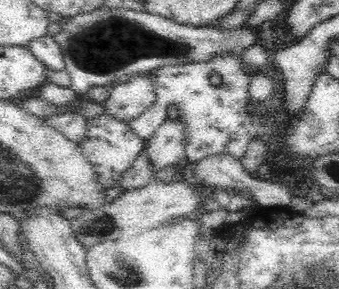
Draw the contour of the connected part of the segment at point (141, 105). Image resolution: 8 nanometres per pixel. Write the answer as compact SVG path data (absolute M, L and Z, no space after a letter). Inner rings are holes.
M151 74L133 75L126 79L120 79L109 88L108 99L102 108L126 125L142 115L146 108L149 108L156 101Z

